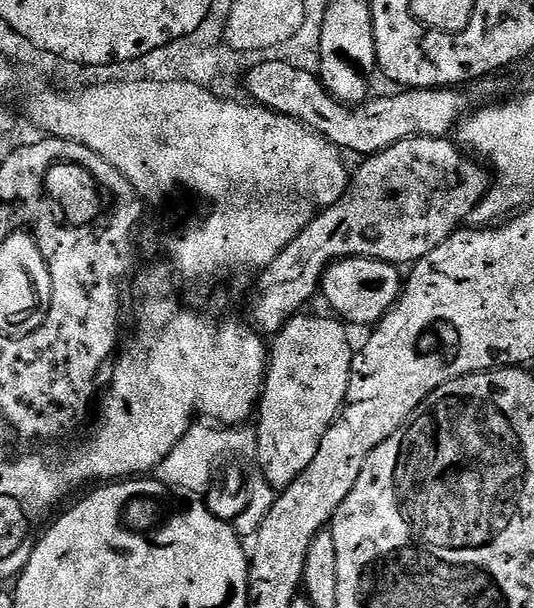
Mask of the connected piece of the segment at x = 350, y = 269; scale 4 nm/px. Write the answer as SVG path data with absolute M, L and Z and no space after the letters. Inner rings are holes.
M355 257L350 259L336 259L330 267L325 268L319 284L320 294L325 294L329 302L328 310L336 318L346 324L354 323L357 327L372 328L380 323L388 311L401 298L403 290L403 275L400 275L398 264L368 259L367 257Z

